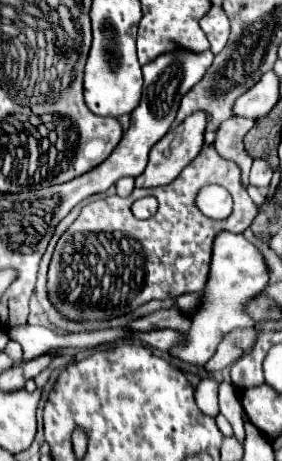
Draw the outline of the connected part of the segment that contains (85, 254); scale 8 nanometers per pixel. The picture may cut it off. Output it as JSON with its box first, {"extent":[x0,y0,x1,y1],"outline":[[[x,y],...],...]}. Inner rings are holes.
{"extent":[48,145,260,319],"outline":[[[206,145],[198,157],[184,167],[184,171],[164,187],[156,189],[134,189],[134,193],[128,199],[122,197],[106,197],[98,199],[86,205],[82,209],[80,217],[70,225],[66,231],[66,237],[62,237],[56,245],[56,251],[52,255],[50,271],[48,271],[48,297],[52,305],[68,319],[114,319],[118,315],[130,313],[138,305],[144,305],[152,299],[176,299],[184,293],[200,293],[204,291],[204,283],[210,275],[210,259],[212,259],[212,243],[220,231],[232,231],[232,233],[244,233],[254,217],[258,215],[260,207],[248,197],[242,179],[240,179],[240,167],[236,163],[222,159],[212,145]],[[205,183],[222,185],[230,191],[234,199],[234,211],[224,221],[214,221],[204,217],[196,209],[196,195]],[[152,195],[158,199],[158,211],[150,219],[136,219],[130,211],[130,205],[140,199]]]}

